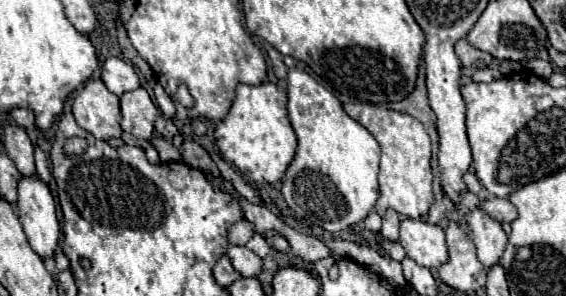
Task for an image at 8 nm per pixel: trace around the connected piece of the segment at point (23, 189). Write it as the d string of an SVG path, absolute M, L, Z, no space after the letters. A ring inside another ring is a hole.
M39 174L19 178L17 210L33 250L41 258L53 256L59 240L59 222L53 196Z

